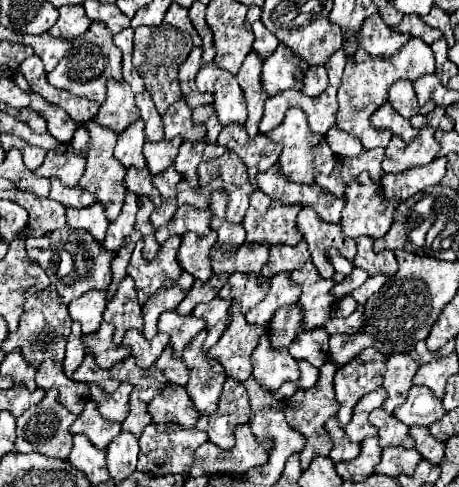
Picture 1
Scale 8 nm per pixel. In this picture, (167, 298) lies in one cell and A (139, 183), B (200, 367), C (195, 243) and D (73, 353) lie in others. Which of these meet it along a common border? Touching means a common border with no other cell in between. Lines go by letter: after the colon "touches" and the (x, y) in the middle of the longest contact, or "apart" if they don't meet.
A: apart
B: apart
C: touches (189, 273)
D: apart

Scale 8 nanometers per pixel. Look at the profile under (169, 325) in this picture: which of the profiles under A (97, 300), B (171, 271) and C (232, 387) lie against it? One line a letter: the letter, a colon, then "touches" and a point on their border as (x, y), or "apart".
A: apart
B: apart
C: apart

